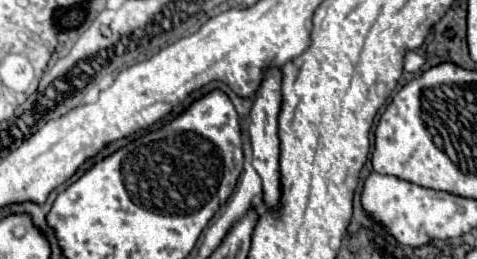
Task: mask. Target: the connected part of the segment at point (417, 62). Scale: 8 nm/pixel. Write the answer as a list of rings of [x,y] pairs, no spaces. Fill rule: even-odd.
[[[408,52],[406,58],[404,58],[404,70],[410,72],[410,74],[418,74],[424,64],[426,64],[426,60],[416,52]]]

